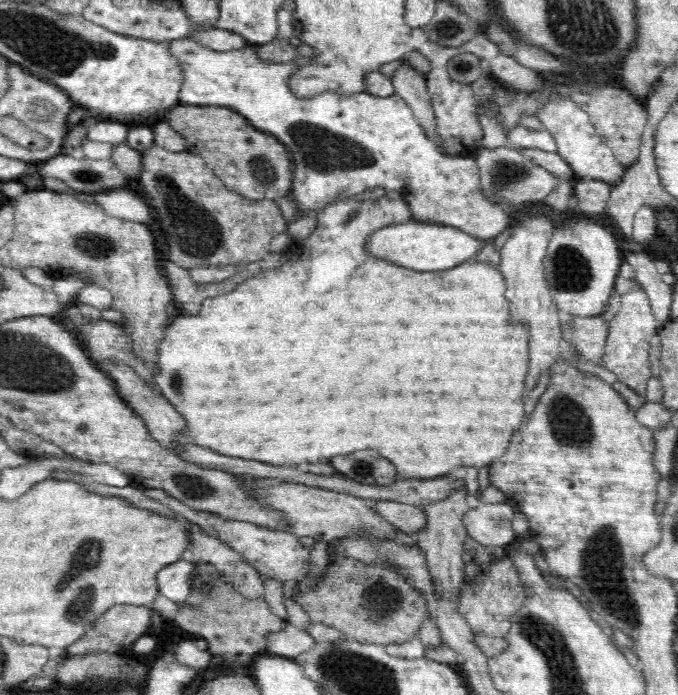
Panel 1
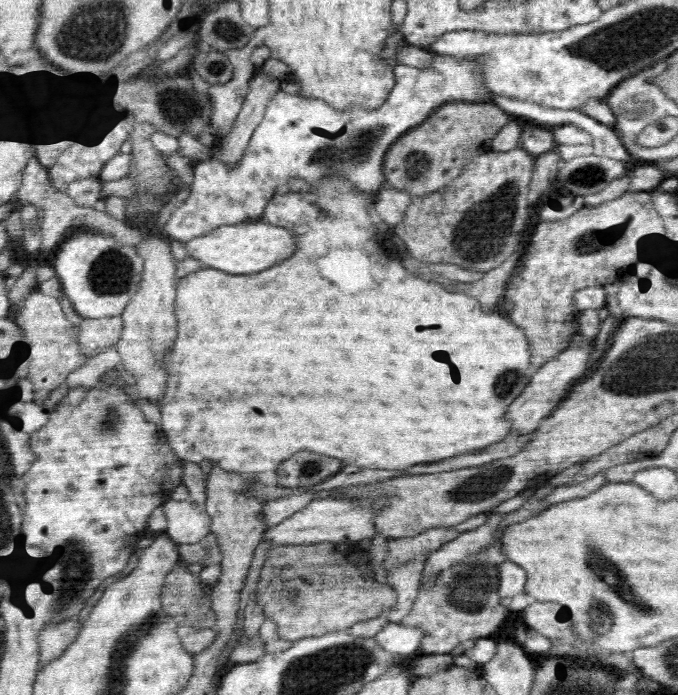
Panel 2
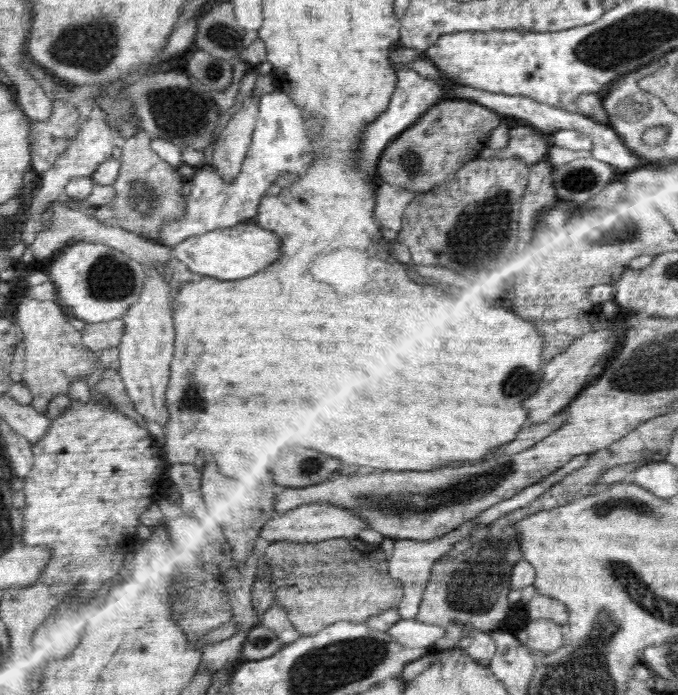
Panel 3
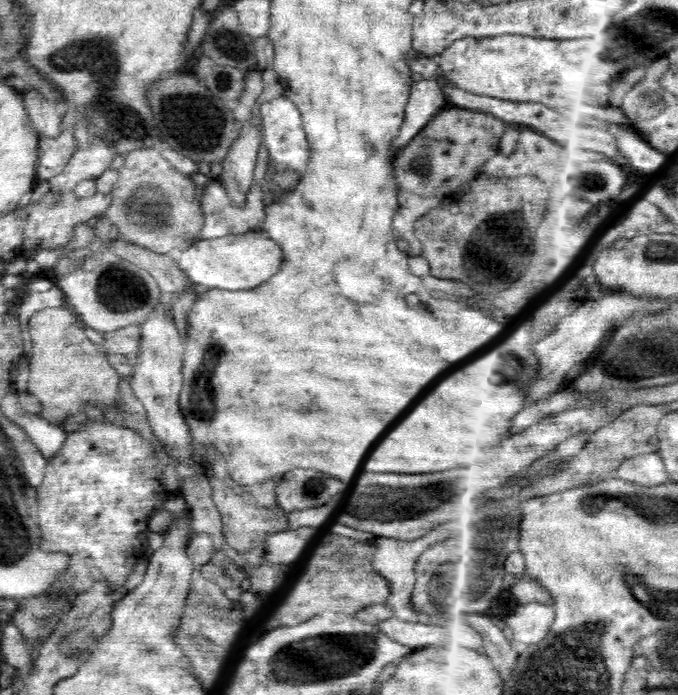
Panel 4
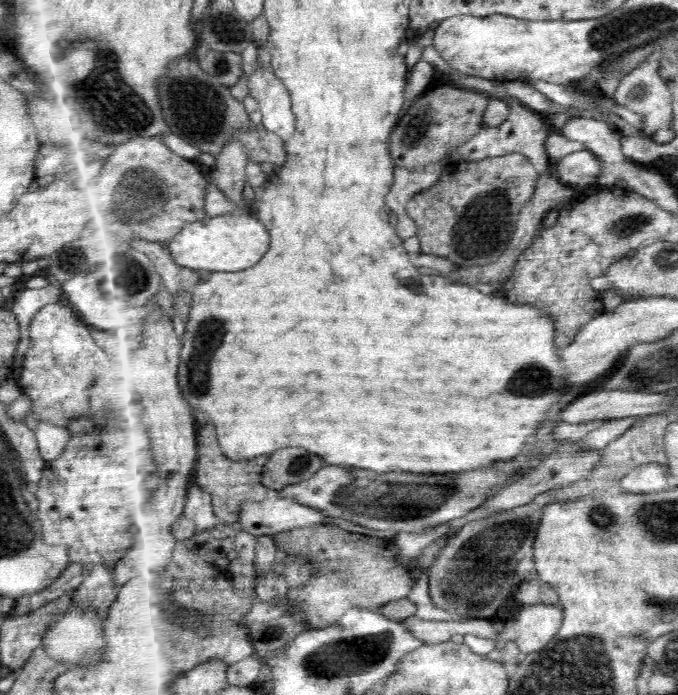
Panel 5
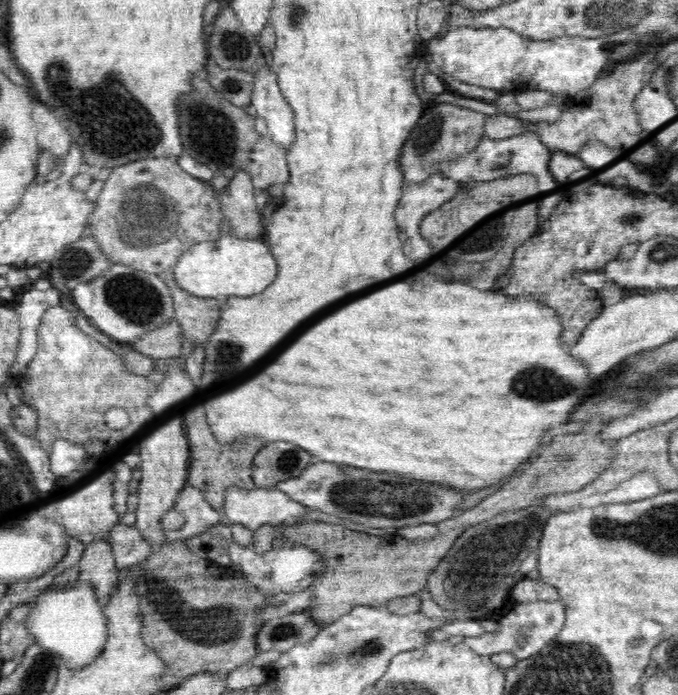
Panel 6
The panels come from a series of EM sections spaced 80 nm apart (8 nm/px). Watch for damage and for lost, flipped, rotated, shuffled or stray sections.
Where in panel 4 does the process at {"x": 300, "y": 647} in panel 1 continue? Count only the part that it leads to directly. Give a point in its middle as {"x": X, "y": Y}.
{"x": 415, "y": 636}

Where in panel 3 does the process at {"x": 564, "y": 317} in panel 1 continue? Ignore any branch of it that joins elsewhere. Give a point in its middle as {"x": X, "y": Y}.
{"x": 97, "y": 337}

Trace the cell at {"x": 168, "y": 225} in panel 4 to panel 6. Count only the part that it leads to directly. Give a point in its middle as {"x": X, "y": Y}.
{"x": 148, "y": 213}

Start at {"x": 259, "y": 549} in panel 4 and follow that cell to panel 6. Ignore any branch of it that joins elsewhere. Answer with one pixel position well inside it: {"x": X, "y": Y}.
{"x": 213, "y": 466}

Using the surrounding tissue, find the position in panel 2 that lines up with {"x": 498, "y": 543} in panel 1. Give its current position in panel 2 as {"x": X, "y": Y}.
{"x": 179, "y": 543}

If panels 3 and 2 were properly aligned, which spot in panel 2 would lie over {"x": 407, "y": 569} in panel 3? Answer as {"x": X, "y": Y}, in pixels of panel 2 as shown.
{"x": 403, "y": 572}

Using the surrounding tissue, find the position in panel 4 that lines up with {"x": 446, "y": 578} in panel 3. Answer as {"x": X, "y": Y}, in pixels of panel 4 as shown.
{"x": 430, "y": 578}

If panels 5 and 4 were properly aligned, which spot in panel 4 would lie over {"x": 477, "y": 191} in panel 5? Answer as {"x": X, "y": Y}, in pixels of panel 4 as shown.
{"x": 489, "y": 214}

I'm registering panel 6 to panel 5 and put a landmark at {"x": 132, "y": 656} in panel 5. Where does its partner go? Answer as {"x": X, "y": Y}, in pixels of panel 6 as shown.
{"x": 127, "y": 644}

